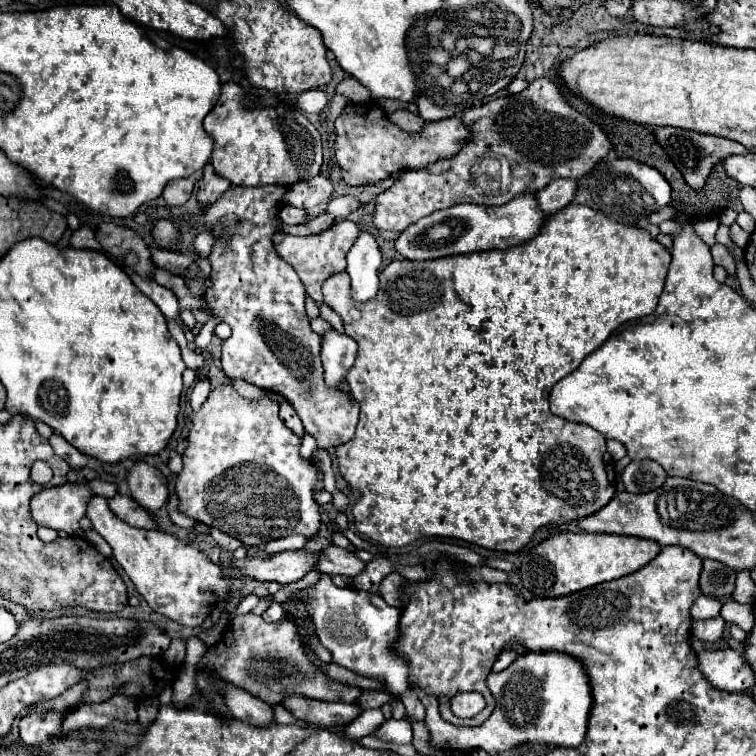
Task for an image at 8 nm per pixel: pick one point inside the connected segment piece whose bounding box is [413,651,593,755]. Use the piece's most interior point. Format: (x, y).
(545, 697)

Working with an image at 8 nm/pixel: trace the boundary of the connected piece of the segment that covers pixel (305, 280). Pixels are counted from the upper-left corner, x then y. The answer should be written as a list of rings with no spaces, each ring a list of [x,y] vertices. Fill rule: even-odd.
[[[339,221],[333,227],[329,227],[323,233],[317,235],[307,235],[307,237],[293,237],[287,233],[279,233],[273,237],[273,247],[277,251],[277,255],[287,261],[299,275],[301,283],[305,285],[307,295],[317,303],[321,303],[321,285],[327,277],[331,277],[333,273],[341,273],[347,267],[347,251],[351,249],[353,241],[357,239],[357,227],[351,221]]]

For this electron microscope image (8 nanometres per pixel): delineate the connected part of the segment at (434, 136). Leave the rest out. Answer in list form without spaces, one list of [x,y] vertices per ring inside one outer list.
[[[377,101],[347,103],[341,115],[335,119],[335,161],[341,167],[341,179],[345,185],[377,185],[383,179],[399,171],[419,171],[421,167],[433,165],[439,159],[449,159],[471,141],[471,129],[461,117],[445,121],[425,123],[425,127],[409,135],[389,121]]]

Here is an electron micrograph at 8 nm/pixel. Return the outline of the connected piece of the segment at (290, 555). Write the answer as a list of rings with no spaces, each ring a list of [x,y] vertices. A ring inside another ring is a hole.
[[[299,549],[299,551],[283,551],[271,557],[251,557],[235,561],[235,567],[247,577],[259,581],[277,581],[281,585],[303,579],[309,571],[315,569],[319,561],[319,551]]]

